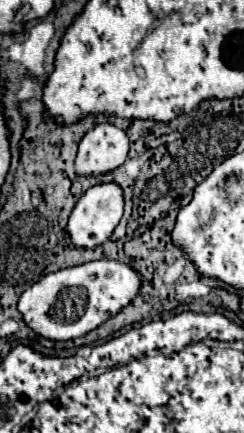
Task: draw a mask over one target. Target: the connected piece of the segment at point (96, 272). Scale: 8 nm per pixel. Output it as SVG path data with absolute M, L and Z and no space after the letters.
M94 260L66 270L46 274L42 280L26 288L18 300L22 320L48 340L72 340L98 328L120 308L128 306L140 288L140 276L126 264L116 260Z

